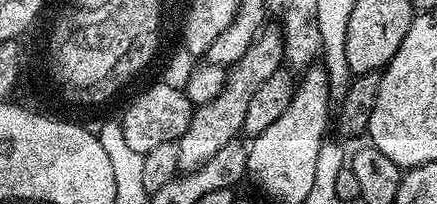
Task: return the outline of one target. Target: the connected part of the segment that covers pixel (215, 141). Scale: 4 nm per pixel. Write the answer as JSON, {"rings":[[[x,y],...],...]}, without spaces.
{"rings":[[[265,27],[257,36],[255,42],[237,59],[237,63],[227,69],[225,87],[217,95],[217,99],[209,99],[209,103],[198,106],[192,112],[191,122],[177,142],[179,146],[179,168],[190,171],[209,163],[225,143],[236,140],[243,133],[245,114],[249,112],[249,103],[253,95],[261,88],[261,83],[273,75],[273,71],[284,68],[283,34],[278,28]]]}

